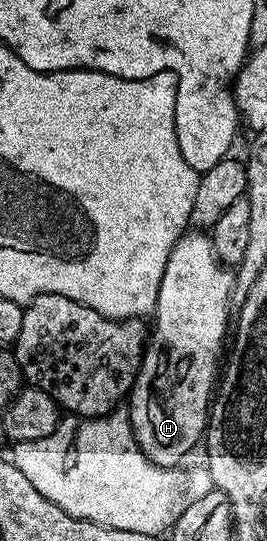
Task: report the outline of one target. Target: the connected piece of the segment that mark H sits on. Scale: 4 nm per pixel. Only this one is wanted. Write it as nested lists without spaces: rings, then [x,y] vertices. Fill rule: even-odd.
[[[203,231],[184,232],[165,263],[165,275],[161,275],[161,287],[153,314],[155,329],[153,325],[147,347],[143,350],[143,362],[139,365],[129,394],[129,416],[131,430],[135,432],[135,442],[153,463],[178,466],[182,462],[179,460],[198,441],[200,444],[204,436],[213,390],[217,385],[217,374],[221,369],[221,354],[229,337],[227,312],[231,313],[233,309],[230,301],[233,285],[232,270],[215,258],[210,236]]]

